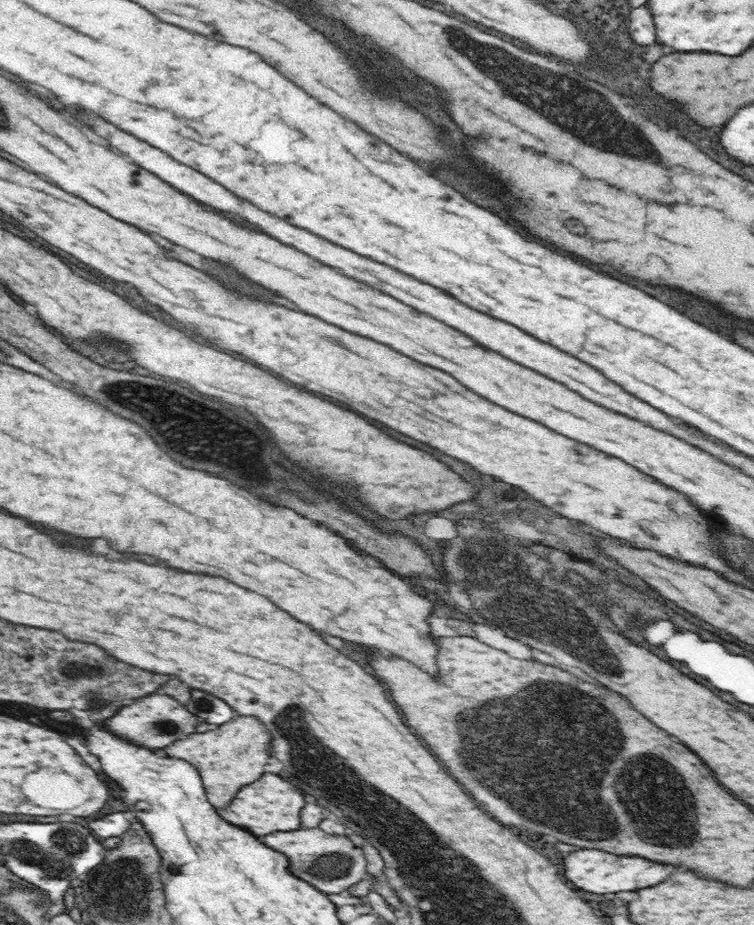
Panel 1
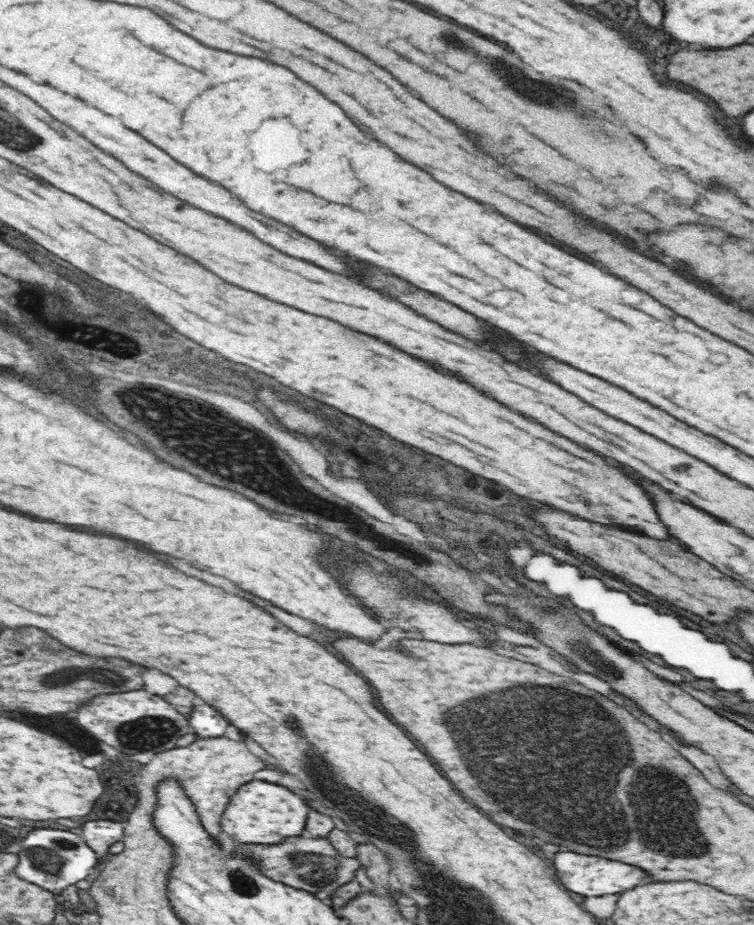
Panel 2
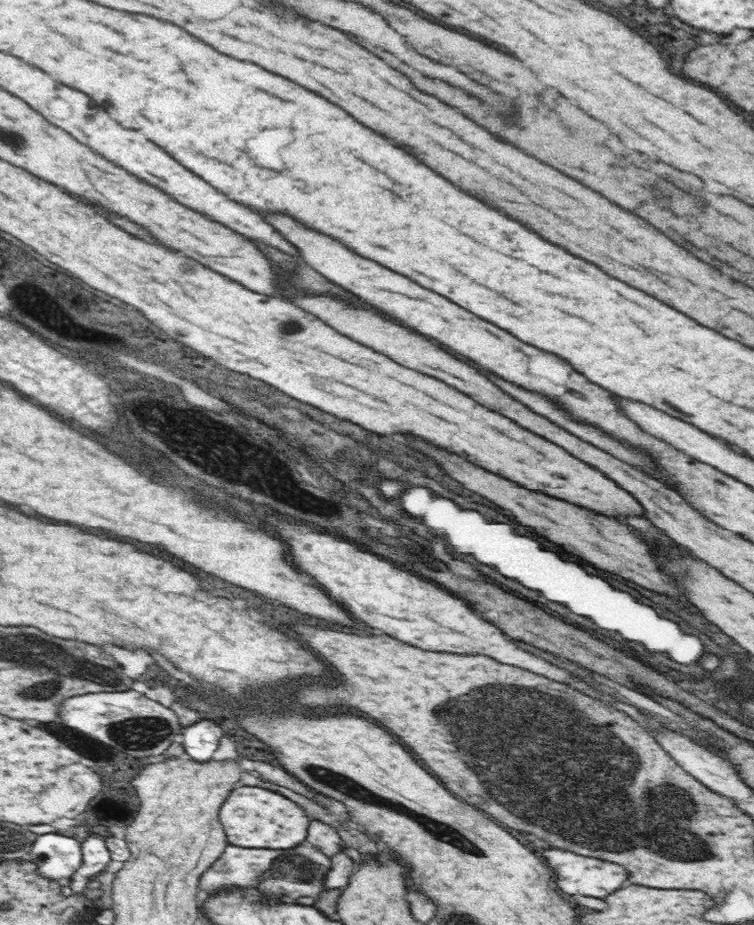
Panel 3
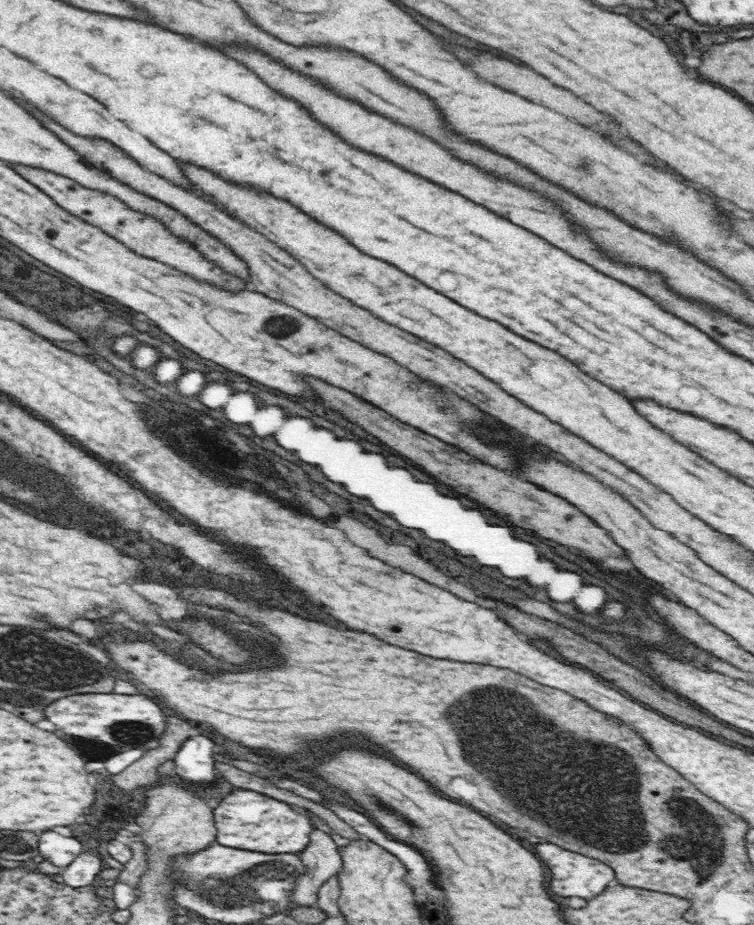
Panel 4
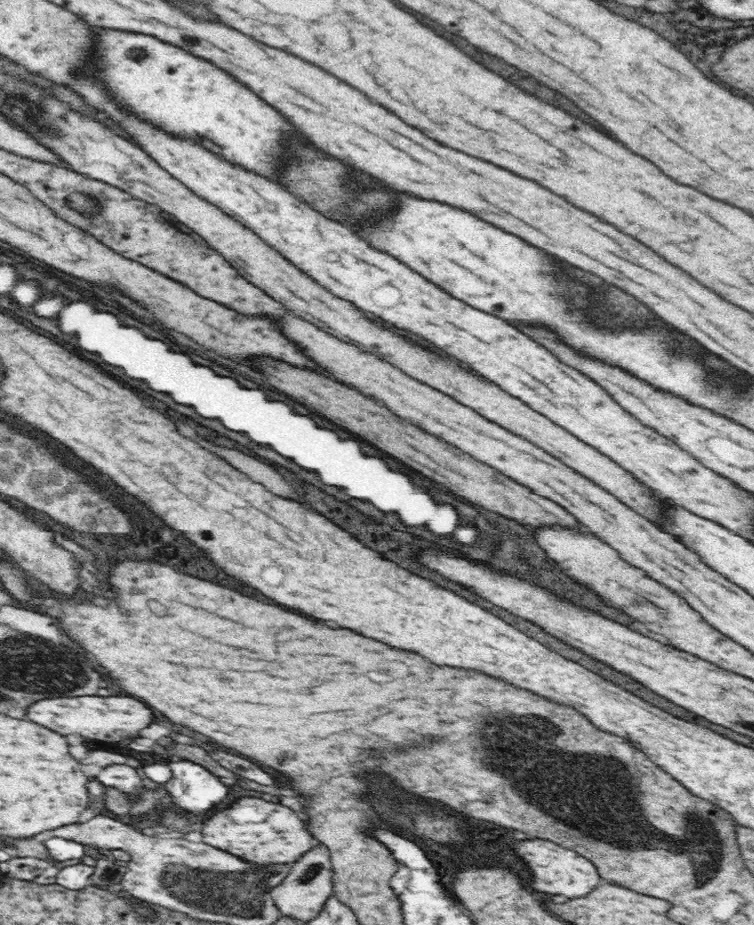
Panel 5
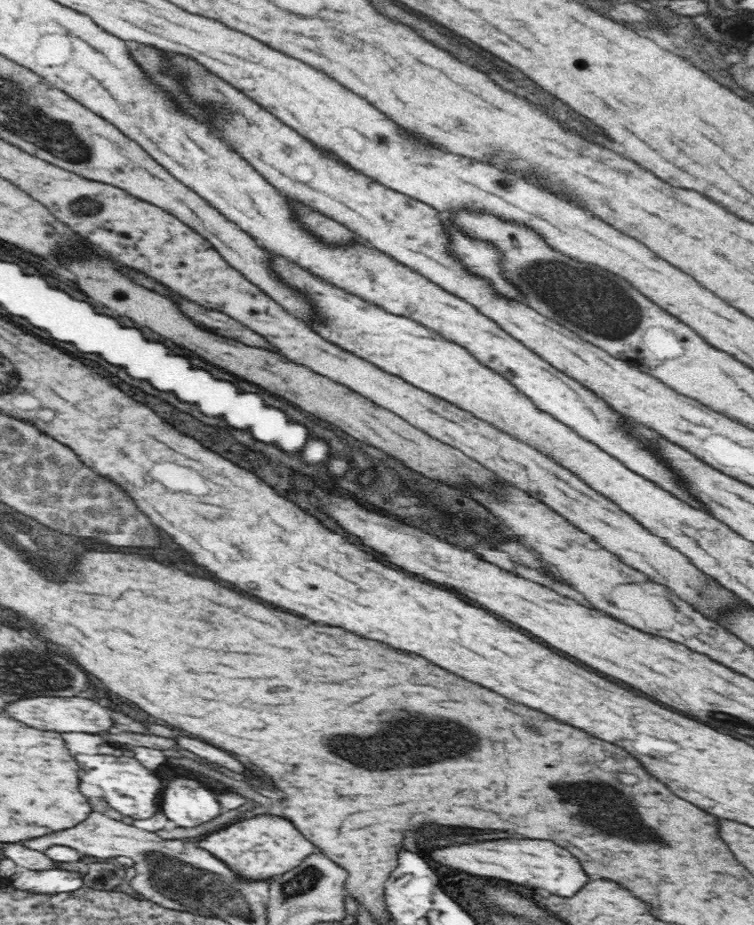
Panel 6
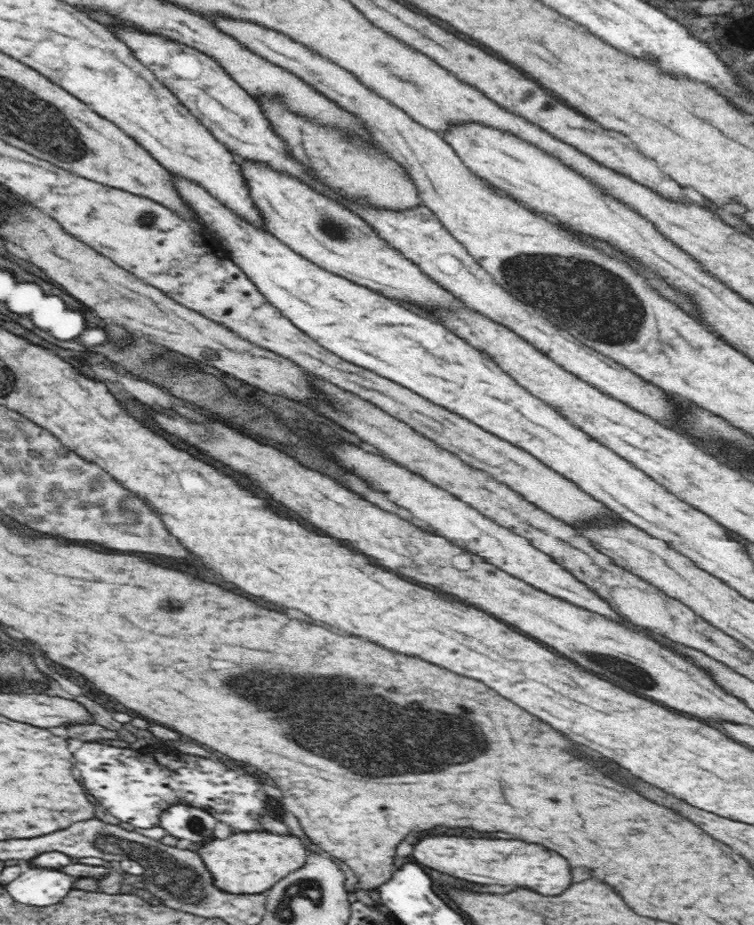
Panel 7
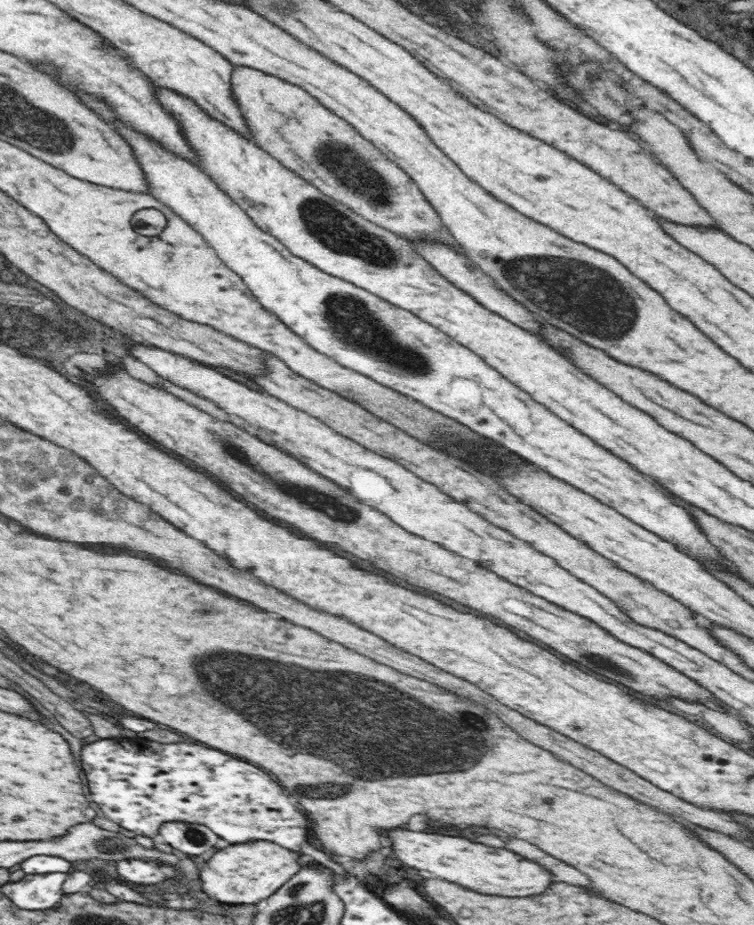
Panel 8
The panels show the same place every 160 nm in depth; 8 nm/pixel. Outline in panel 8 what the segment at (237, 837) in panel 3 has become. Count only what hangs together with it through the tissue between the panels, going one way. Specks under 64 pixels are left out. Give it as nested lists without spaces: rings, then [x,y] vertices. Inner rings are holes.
[[[236,844],[236,848],[218,850],[208,862],[200,865],[201,890],[204,894],[226,902],[232,907],[251,906],[267,899],[286,884],[300,870],[297,855],[287,848],[276,848],[276,844]]]

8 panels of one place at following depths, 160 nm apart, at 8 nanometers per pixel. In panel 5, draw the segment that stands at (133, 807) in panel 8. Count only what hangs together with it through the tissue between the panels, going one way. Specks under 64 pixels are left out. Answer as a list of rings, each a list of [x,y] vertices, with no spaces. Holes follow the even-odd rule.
[[[125,762],[109,765],[108,768],[104,768],[102,772],[98,773],[96,778],[106,788],[116,788],[126,794],[132,794],[132,798],[138,798],[138,794],[142,792],[142,778],[138,776],[136,769]]]

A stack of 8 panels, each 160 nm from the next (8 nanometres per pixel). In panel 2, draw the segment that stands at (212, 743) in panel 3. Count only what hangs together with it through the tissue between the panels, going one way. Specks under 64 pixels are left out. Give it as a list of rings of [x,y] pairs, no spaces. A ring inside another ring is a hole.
[[[208,703],[194,705],[188,717],[188,723],[199,737],[216,738],[222,736],[229,725],[228,719]]]

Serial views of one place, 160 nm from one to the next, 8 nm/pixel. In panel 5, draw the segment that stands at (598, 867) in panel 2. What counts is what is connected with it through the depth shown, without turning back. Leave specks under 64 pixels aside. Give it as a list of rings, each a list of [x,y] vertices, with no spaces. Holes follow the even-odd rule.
[[[524,840],[512,846],[512,852],[518,854],[522,864],[532,876],[532,888],[538,892],[546,894],[556,894],[556,896],[566,896],[566,898],[580,898],[592,892],[600,884],[600,876],[596,876],[596,868],[588,864],[586,858],[578,856],[572,850],[560,848],[558,844],[552,844],[548,840]]]

